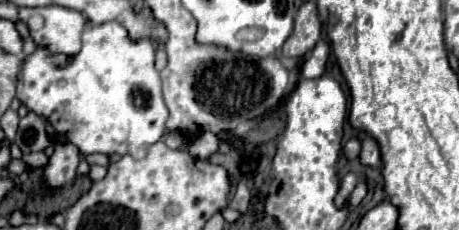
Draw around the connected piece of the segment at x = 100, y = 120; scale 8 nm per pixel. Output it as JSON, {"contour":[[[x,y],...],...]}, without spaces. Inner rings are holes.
{"contour":[[[106,22],[102,26],[88,24],[82,34],[82,50],[70,64],[66,64],[66,56],[62,54],[50,56],[46,48],[38,48],[32,56],[24,58],[18,80],[18,100],[48,120],[58,136],[74,142],[84,156],[100,152],[120,156],[134,154],[134,158],[142,158],[148,144],[158,142],[166,132],[168,110],[160,90],[160,74],[154,70],[154,44],[146,42],[146,38],[142,42],[130,42],[126,28],[118,26],[118,22]]]}

